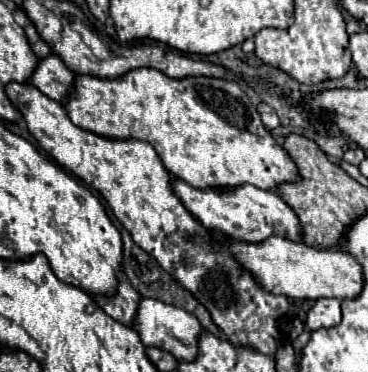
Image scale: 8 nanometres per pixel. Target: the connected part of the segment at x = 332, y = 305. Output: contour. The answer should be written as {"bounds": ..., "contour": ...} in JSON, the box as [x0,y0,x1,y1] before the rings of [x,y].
{"bounds":[307,299,341,331],"contour":[[[317,299],[317,303],[307,311],[307,327],[311,331],[321,327],[335,327],[341,321],[341,301],[339,299]]]}

